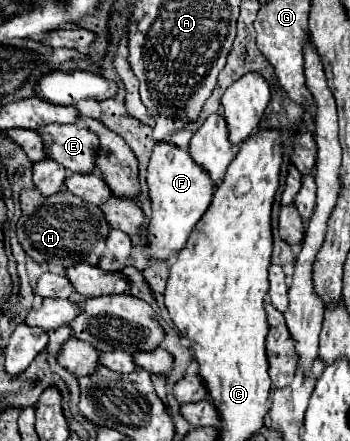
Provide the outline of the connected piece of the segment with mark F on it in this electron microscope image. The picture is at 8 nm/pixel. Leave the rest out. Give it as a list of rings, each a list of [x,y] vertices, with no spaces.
[[[158,143],[154,147],[154,153],[148,163],[146,183],[152,203],[152,217],[146,225],[146,257],[154,261],[168,261],[186,245],[192,229],[206,213],[208,205],[212,203],[214,187],[210,183],[210,175],[198,169],[198,165],[194,165],[188,151],[166,143]]]

